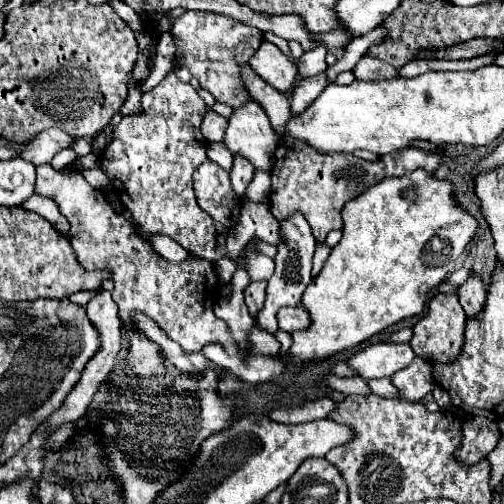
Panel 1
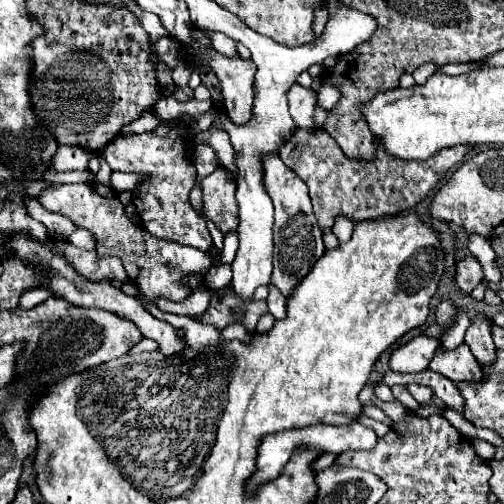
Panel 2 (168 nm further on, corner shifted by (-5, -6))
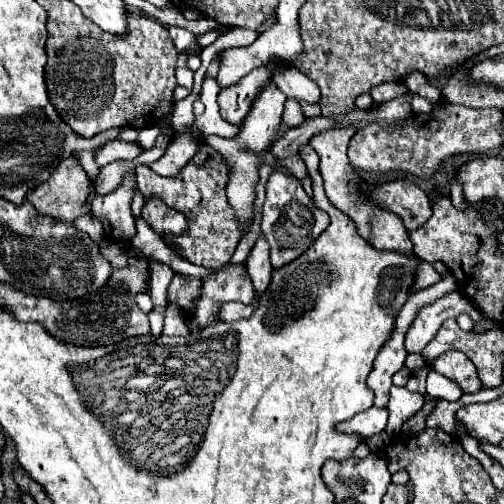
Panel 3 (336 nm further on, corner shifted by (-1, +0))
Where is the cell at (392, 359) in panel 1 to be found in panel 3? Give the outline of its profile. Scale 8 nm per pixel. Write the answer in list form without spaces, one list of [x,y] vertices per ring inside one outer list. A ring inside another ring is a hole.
[[[454,291],[448,297],[442,297],[436,303],[420,309],[410,331],[406,333],[406,351],[422,353],[422,349],[436,337],[442,323],[450,317],[458,317],[460,313],[470,315],[474,325],[484,325],[484,329],[496,329],[494,321],[488,321],[488,317],[484,319],[484,313],[480,313],[480,309],[476,309],[466,297],[460,297],[460,293]]]

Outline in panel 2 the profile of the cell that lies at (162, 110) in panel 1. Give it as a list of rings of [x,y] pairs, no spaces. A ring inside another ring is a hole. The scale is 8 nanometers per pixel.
[[[118,135],[100,155],[106,159],[112,171],[140,171],[150,173],[148,179],[140,185],[140,189],[134,191],[132,203],[138,211],[142,227],[160,237],[160,239],[172,239],[180,245],[196,247],[200,251],[208,251],[212,245],[212,237],[208,233],[206,221],[194,211],[190,205],[188,193],[194,187],[196,181],[196,169],[190,161],[192,139],[184,135],[168,135],[168,137],[156,137],[156,135]],[[142,193],[148,193],[148,197],[140,197]]]

